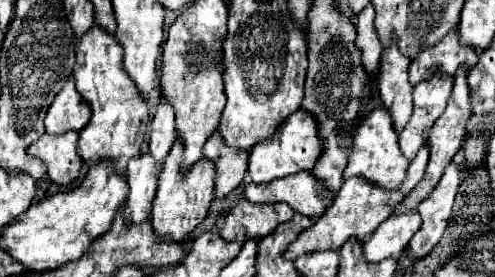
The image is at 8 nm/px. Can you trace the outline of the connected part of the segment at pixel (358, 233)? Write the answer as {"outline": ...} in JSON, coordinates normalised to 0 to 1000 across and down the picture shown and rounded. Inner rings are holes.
{"outline":[[[857,523],[840,574],[828,588],[828,610],[824,610],[824,646],[812,661],[812,675],[804,690],[776,690],[768,675],[752,675],[752,661],[743,661],[739,646],[699,646],[675,718],[675,740],[646,783],[634,798],[634,812],[618,834],[610,834],[602,848],[602,863],[594,877],[582,884],[574,928],[594,942],[602,928],[614,928],[622,913],[634,913],[634,906],[679,906],[687,899],[703,863],[719,863],[719,870],[735,870],[739,856],[752,848],[752,834],[760,834],[760,819],[780,798],[804,733],[816,726],[816,711],[853,653],[857,625],[861,625],[861,596],[865,596],[865,531]]]}

